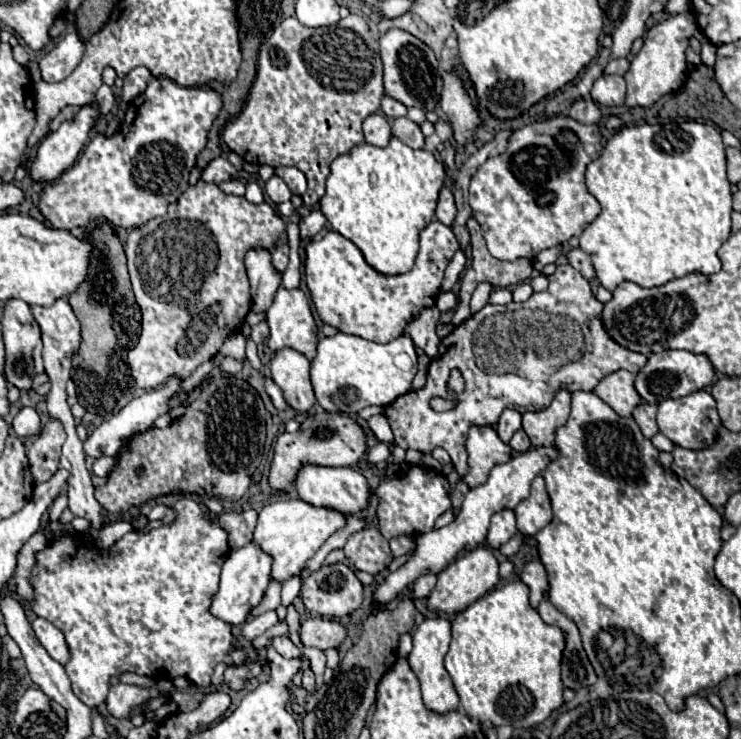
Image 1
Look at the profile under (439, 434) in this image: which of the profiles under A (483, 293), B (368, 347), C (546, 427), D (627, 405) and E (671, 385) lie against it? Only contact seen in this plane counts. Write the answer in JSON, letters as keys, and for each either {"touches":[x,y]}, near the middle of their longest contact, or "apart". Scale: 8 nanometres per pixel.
{"A":{"touches":[479,309]},"B":{"touches":[398,397]},"C":{"touches":[551,401]},"D":{"touches":[612,372]},"E":{"touches":[642,366]}}

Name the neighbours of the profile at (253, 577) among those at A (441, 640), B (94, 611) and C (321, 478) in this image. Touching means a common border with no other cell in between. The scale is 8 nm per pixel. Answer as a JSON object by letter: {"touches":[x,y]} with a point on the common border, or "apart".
{"A":"apart","B":{"touches":[216,593]},"C":"apart"}

